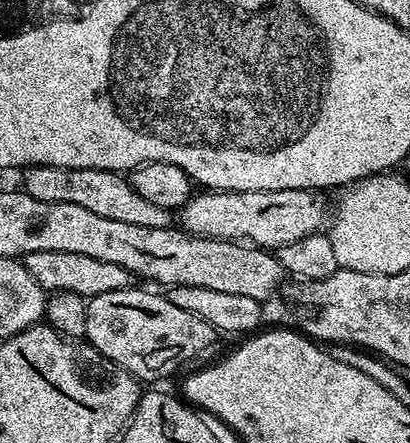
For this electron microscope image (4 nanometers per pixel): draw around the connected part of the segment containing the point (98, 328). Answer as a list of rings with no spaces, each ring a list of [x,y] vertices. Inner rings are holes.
[[[139,287],[110,291],[88,301],[84,332],[88,344],[144,383],[156,383],[159,382],[156,381],[159,377],[170,376],[179,365],[184,365],[191,357],[198,356],[211,343],[212,336],[214,330],[209,321],[203,321],[198,315],[190,315],[190,311],[182,311],[182,307],[174,307],[174,303],[170,303],[166,295],[160,294],[159,297],[158,294],[147,293]]]

